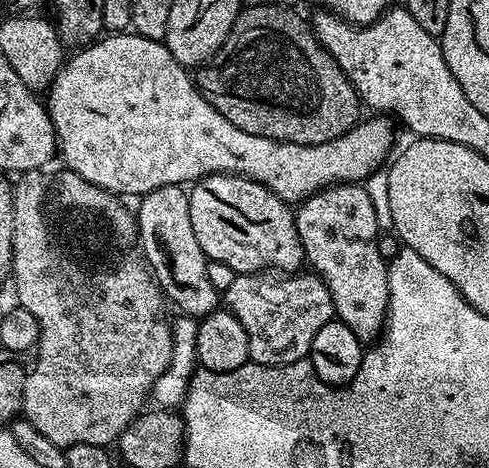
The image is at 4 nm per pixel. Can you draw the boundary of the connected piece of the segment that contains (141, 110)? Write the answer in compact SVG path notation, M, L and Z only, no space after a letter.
M114 32L81 47L77 52L79 53L74 58L70 59L69 57L63 63L61 69L54 74L54 81L48 87L48 95L50 94L48 111L54 125L54 134L58 137L57 153L60 158L62 154L62 162L66 165L63 167L69 173L78 174L94 186L98 186L115 196L123 196L122 194L141 196L161 186L193 184L200 178L207 178L209 174L240 174L243 178L251 178L260 184L264 184L288 204L300 204L309 194L314 194L316 191L324 189L325 186L337 186L344 182L361 183L381 167L378 165L382 161L385 163L391 157L390 149L394 146L395 123L386 116L370 116L374 118L368 119L367 122L366 119L359 121L358 125L353 126L344 136L340 136L336 140L328 140L324 144L312 144L311 146L277 142L264 136L252 136L248 132L236 128L236 124L232 124L224 116L220 116L220 112L216 112L216 108L212 108L212 104L208 104L208 100L199 92L195 79L191 76L187 67L182 66L172 56L172 52L169 52L163 41L154 41L133 32Z

